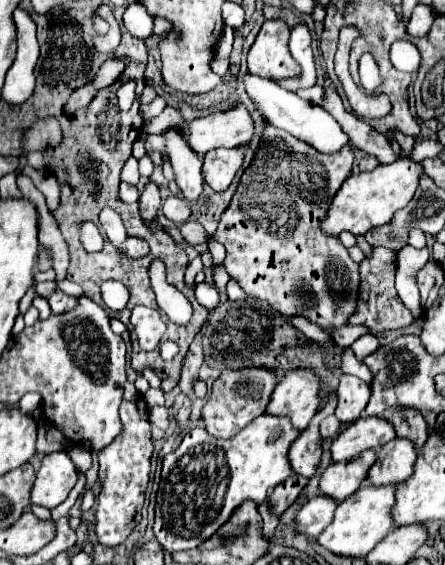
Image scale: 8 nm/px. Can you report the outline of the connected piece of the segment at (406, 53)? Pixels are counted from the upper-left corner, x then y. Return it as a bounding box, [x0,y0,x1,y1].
[391,41,421,73]

